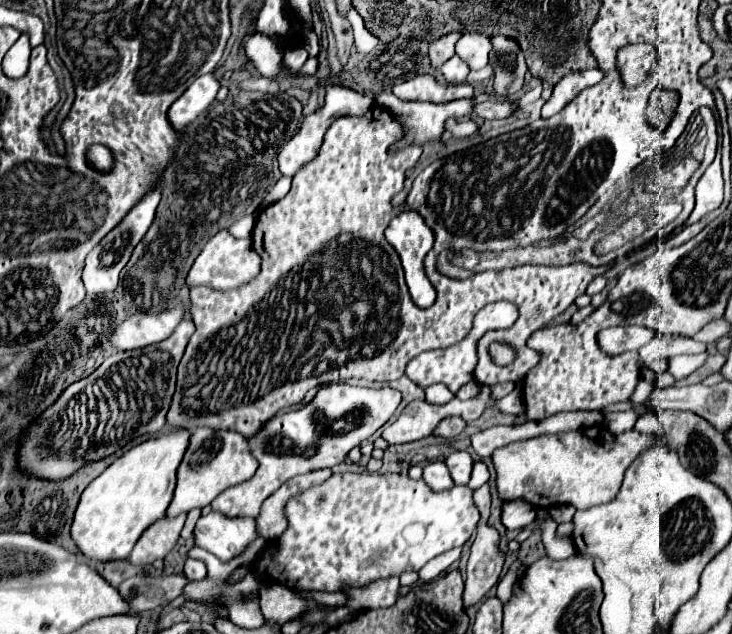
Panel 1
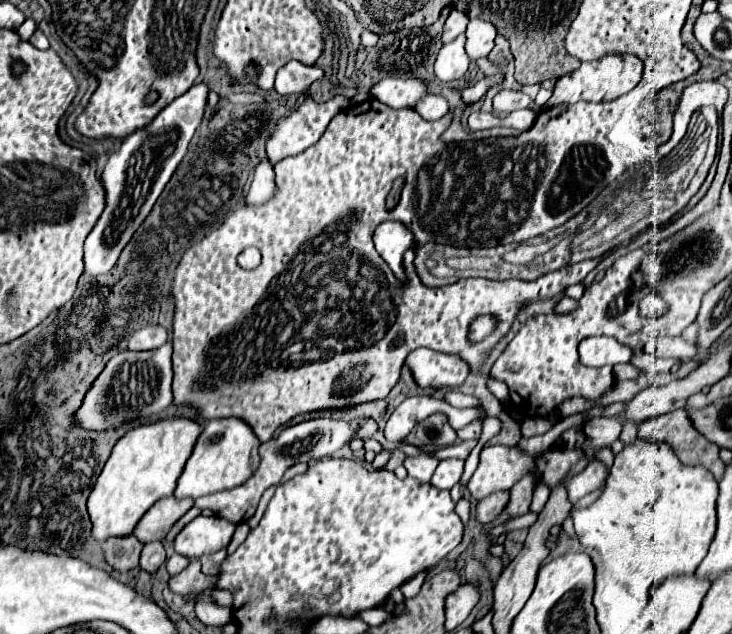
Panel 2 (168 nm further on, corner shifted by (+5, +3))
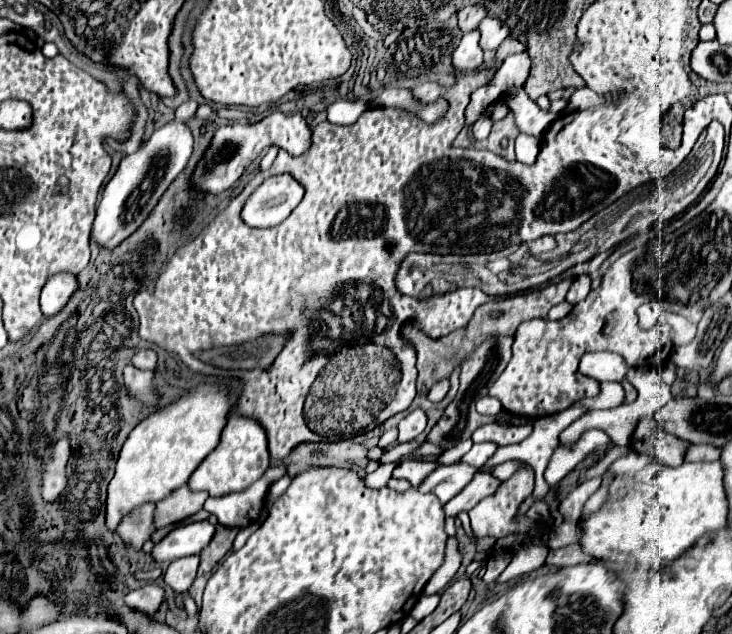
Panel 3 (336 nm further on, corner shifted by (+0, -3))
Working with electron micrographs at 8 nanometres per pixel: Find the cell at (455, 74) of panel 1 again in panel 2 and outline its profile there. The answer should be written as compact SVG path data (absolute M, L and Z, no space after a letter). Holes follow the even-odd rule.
M460 34L454 42L442 46L442 50L438 52L436 64L434 64L438 80L452 82L452 80L462 78L468 72L470 60L464 52L464 42L466 42L466 36Z

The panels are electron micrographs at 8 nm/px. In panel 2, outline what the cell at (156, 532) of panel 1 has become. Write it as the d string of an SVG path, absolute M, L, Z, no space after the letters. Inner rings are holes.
M174 496L158 500L146 516L140 518L140 522L134 528L134 536L142 542L148 544L152 540L164 540L170 528L192 508L194 500L176 500Z

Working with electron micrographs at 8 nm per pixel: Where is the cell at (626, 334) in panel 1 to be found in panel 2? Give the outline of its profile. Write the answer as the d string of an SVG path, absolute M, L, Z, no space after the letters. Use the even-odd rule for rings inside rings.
M590 336L580 342L580 362L584 366L606 366L606 364L620 364L630 362L633 349L620 344L612 336Z

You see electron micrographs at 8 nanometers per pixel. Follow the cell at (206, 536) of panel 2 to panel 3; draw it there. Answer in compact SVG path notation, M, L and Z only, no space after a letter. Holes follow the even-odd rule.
M209 520L177 526L161 542L153 546L151 558L155 562L173 562L181 556L199 554L209 544L213 534L215 526Z

